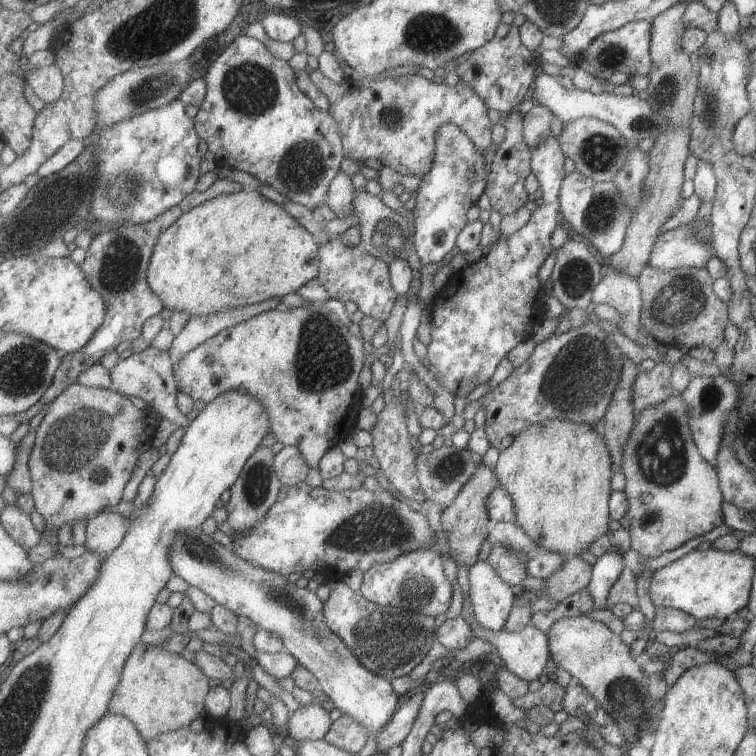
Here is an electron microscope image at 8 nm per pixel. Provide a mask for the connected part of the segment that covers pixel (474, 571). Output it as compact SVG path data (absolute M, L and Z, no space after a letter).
M479 561L469 568L469 596L477 623L492 631L505 630L515 605L518 589L509 584L489 561Z

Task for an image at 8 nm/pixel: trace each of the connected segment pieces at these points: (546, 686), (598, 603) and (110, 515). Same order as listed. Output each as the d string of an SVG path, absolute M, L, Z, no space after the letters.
M548 677L543 681L543 686L538 691L534 693L528 692L525 696L511 701L514 706L525 712L533 707L545 705L558 713L564 710L563 703L566 692L566 688L563 688L563 686Z
M614 548L596 558L596 562L591 567L590 581L586 586L595 609L608 608L609 589L623 568L622 556L616 553Z
M115 509L99 513L88 522L85 546L106 556L113 554L122 545L128 527L129 518L115 512Z

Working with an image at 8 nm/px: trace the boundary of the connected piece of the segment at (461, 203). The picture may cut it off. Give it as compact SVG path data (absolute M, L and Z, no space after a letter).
M446 122L440 126L436 136L436 160L429 174L421 178L414 197L415 207L411 210L414 218L413 242L421 264L441 262L457 246L457 236L468 223L468 210L481 198L483 190L488 186L487 160L483 154L460 126L453 122Z

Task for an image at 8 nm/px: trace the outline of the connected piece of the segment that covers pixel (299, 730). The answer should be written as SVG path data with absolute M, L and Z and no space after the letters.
M317 704L294 707L290 714L290 741L320 741L334 722L329 711Z

